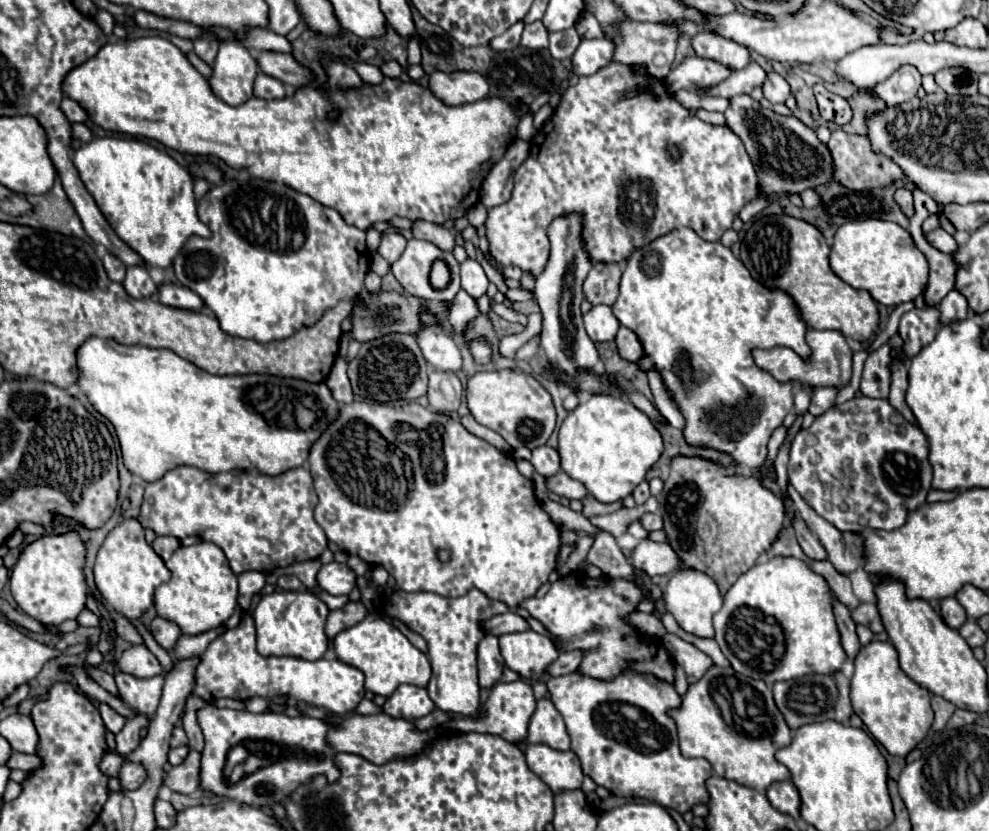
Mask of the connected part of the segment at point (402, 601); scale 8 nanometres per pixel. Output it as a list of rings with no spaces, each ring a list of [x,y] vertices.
[[[394,591],[390,597],[382,599],[384,613],[404,621],[412,631],[424,637],[428,645],[428,655],[432,657],[432,683],[428,683],[430,699],[438,709],[446,713],[458,713],[464,717],[480,717],[480,685],[476,671],[476,647],[486,631],[480,627],[484,619],[492,615],[506,613],[508,607],[500,601],[488,599],[482,591],[468,591],[464,597],[448,599],[436,593],[406,593]]]

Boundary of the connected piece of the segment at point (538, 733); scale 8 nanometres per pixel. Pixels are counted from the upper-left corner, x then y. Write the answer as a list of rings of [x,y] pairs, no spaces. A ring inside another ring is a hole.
[[[550,699],[536,701],[536,711],[530,719],[528,731],[530,731],[530,737],[526,739],[530,739],[530,743],[546,743],[548,747],[558,749],[558,751],[570,749],[570,739],[564,727],[564,719],[556,711]]]

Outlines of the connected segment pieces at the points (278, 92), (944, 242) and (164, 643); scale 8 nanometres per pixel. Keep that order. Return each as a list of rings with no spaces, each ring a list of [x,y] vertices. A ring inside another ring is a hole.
[[[258,73],[254,83],[254,95],[260,99],[282,99],[286,95],[286,89],[284,89],[284,83],[280,83],[278,79]]]
[[[934,229],[934,231],[928,231],[928,233],[924,233],[924,237],[926,237],[926,241],[932,245],[932,247],[936,247],[938,251],[942,251],[942,253],[954,253],[956,251],[956,239],[952,237],[952,235],[948,235],[944,229]]]
[[[156,617],[156,619],[152,621],[152,625],[150,625],[150,631],[152,631],[154,639],[158,641],[158,645],[160,645],[160,647],[164,647],[170,655],[174,655],[174,653],[172,653],[172,649],[176,647],[178,637],[182,635],[180,627],[178,627],[178,625],[174,625],[174,623],[170,623],[170,621],[166,621],[166,619]]]

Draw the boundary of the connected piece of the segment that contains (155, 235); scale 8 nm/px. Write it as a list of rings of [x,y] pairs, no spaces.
[[[94,137],[72,153],[72,163],[116,235],[140,253],[146,265],[164,269],[190,235],[212,235],[196,215],[192,177],[168,153],[138,139]]]

